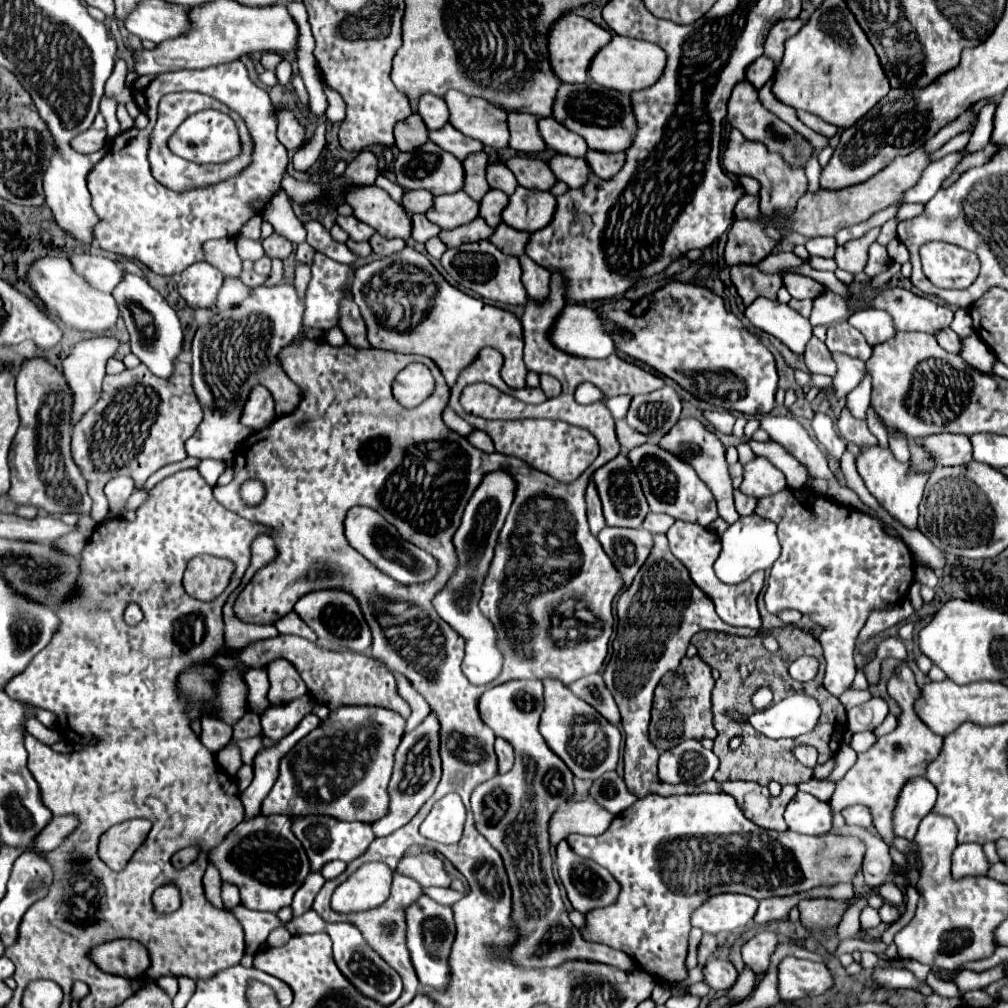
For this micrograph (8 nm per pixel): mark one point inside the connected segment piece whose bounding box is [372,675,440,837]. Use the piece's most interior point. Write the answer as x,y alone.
415,776

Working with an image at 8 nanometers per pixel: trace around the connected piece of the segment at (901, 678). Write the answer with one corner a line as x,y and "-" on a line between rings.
902,663
892,673
892,677
887,683
887,691
901,708
898,727
892,733
880,737
866,753
858,755
854,767
846,773
846,777
842,781
836,783
836,791
830,799
830,807
832,807
832,811
842,811
844,807
848,807
852,803
866,805
870,809
870,815
872,815
872,825
876,827
880,837
890,845
894,839
890,819
892,819
892,809
894,809
896,797
910,777
924,775
928,761
932,761
932,757
936,757
936,753
942,747
942,737
932,733
916,717
916,713
912,709
912,701
918,697
920,689
916,685
915,675
912,673
912,669
908,667
908,663

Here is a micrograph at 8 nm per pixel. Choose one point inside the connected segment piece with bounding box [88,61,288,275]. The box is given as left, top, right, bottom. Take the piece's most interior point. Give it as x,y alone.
139,217

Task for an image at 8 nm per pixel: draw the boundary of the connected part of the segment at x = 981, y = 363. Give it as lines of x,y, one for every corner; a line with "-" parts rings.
970,335
962,341
964,341
964,353
960,353
960,357
980,373
992,375
996,363
996,355
992,353
992,349
988,349
988,345
984,345
984,341
980,341
978,335

